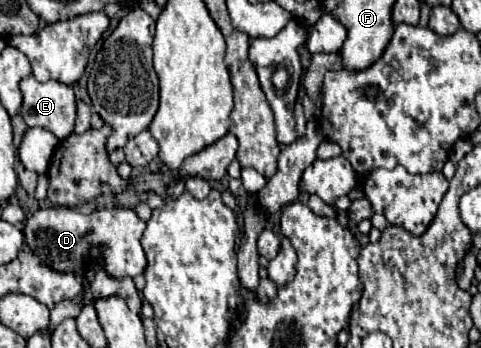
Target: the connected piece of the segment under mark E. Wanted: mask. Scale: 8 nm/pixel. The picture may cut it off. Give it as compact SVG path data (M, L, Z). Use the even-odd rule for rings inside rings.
M33 75L21 81L21 117L29 127L45 127L61 141L71 135L75 125L73 89L59 81L39 83Z

